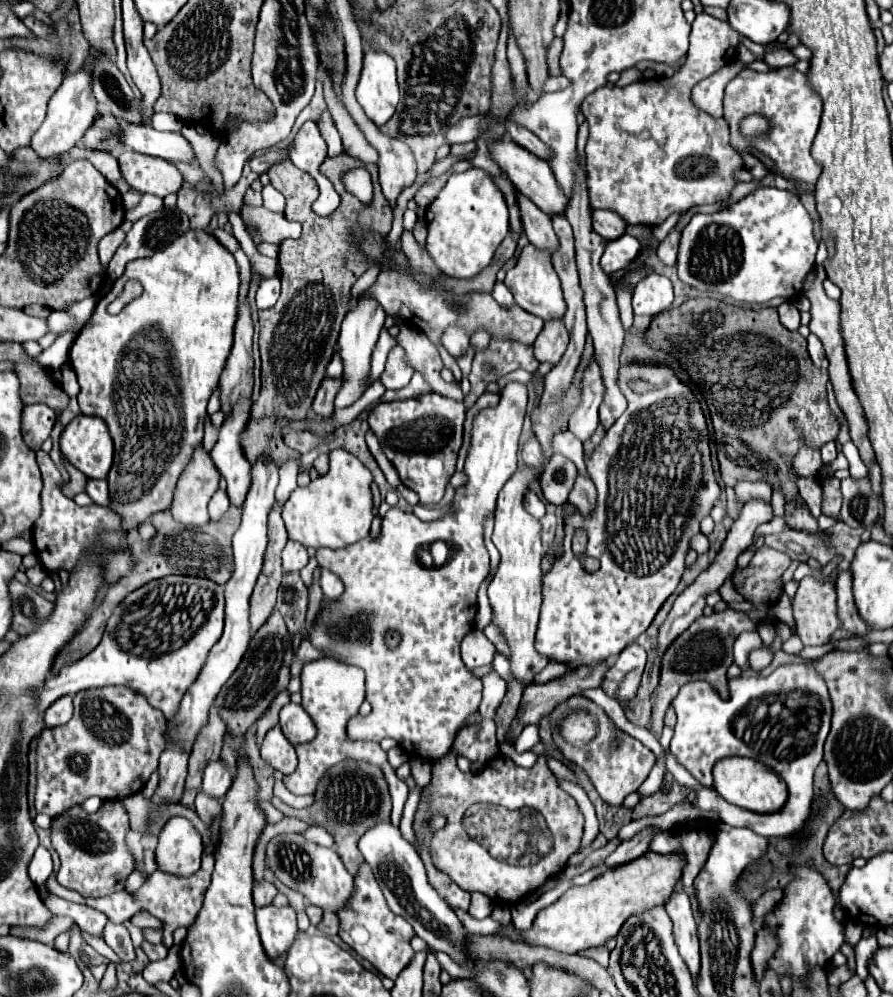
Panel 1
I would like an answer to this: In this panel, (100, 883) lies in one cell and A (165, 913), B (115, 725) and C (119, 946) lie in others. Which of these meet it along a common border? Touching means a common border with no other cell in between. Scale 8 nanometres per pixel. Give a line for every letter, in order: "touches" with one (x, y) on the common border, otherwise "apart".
A: touches (79, 892)
B: touches (66, 809)
C: apart

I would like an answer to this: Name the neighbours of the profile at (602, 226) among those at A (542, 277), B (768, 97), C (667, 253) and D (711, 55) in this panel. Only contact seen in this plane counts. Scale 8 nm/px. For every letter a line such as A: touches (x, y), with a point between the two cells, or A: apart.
A: apart
B: apart
C: apart
D: touches (613, 210)

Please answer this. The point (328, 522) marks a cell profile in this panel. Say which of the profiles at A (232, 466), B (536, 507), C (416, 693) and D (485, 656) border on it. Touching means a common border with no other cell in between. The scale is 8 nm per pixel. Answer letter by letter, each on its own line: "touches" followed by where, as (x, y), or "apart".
A: apart
B: apart
C: touches (343, 546)
D: apart

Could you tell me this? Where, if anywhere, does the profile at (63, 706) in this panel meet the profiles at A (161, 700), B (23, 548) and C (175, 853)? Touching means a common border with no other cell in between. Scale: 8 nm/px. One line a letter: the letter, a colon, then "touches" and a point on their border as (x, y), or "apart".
A: touches (57, 700)
B: apart
C: apart

